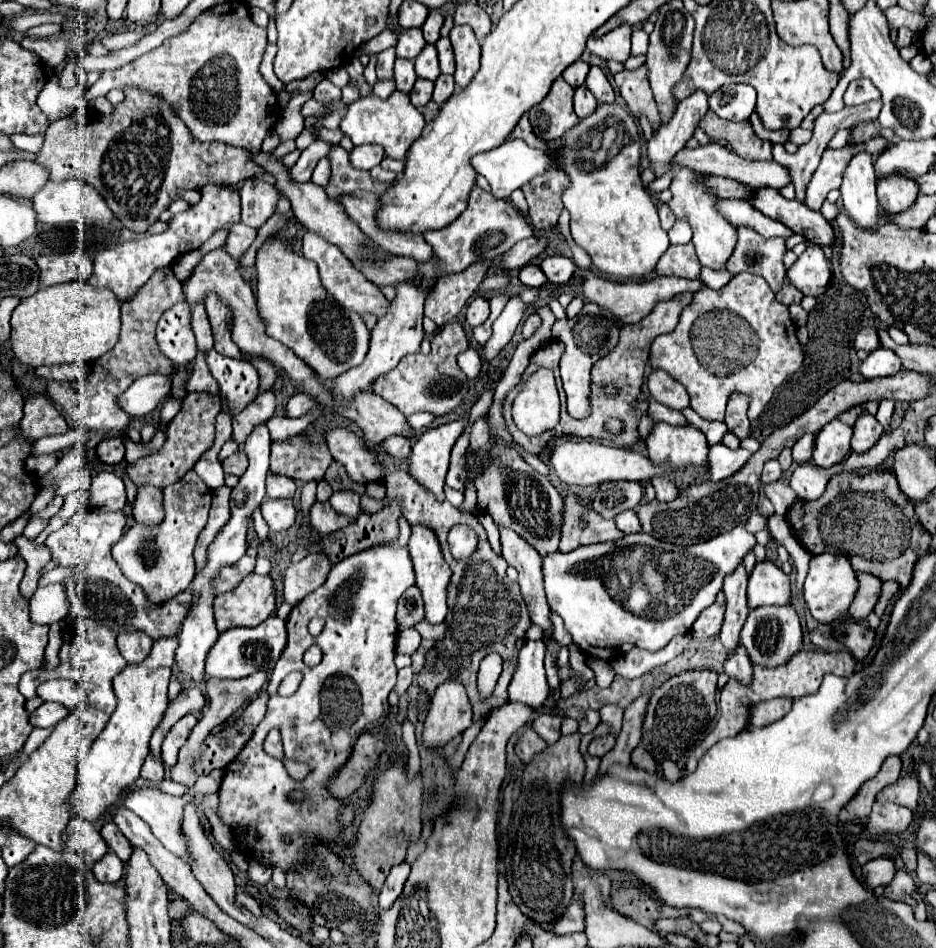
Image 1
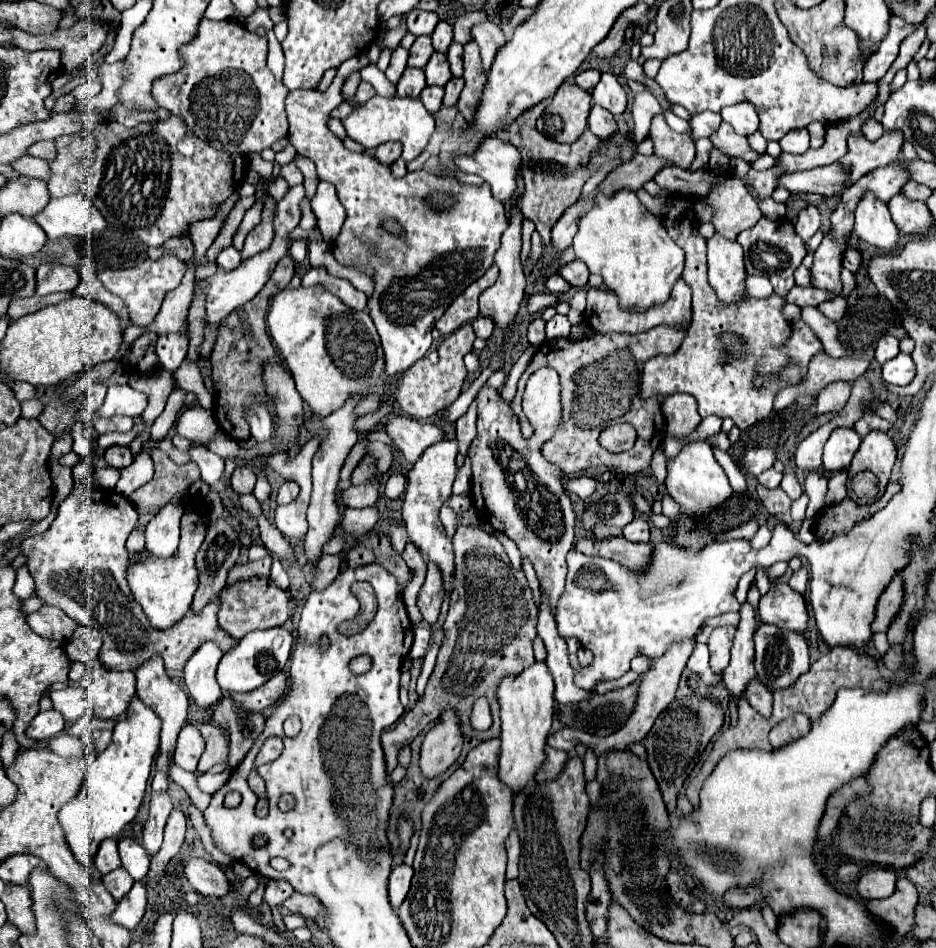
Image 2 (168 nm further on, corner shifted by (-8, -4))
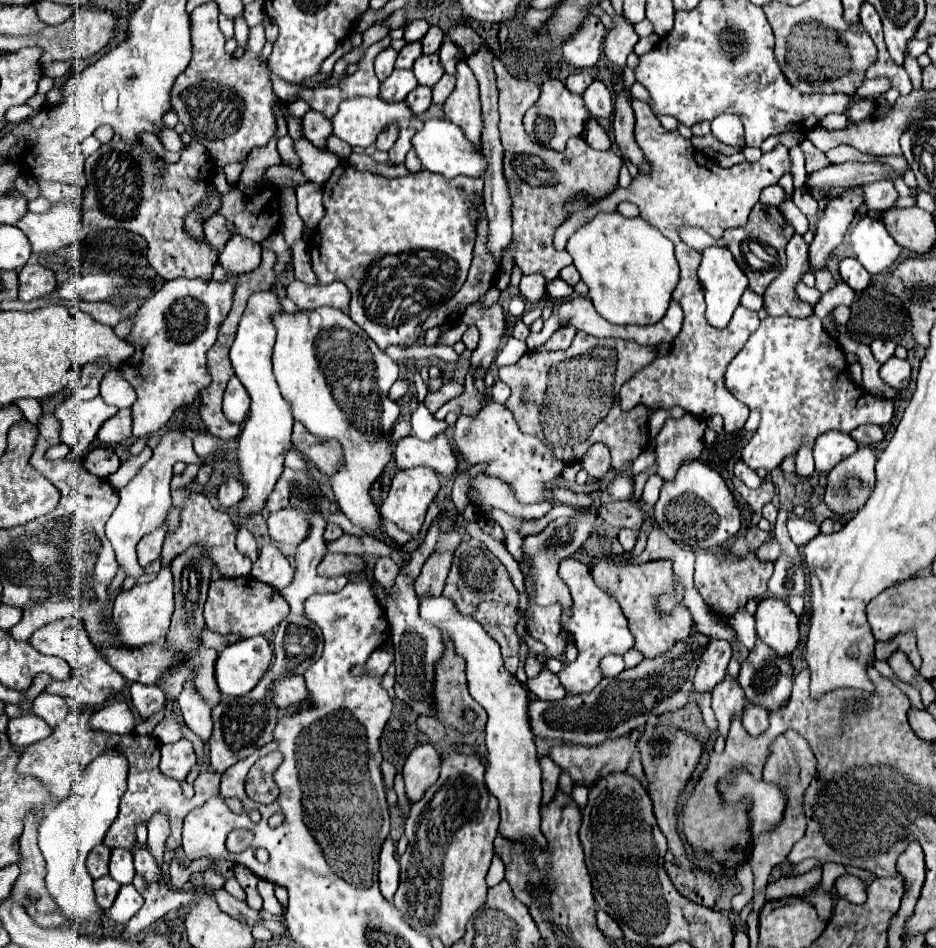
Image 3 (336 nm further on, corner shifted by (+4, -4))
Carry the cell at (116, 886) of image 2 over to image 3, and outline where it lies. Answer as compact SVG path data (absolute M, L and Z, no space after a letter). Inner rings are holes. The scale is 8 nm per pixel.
M102 876L94 882L94 892L96 892L96 902L102 910L108 910L112 906L112 902L116 900L120 890L120 884L110 880L110 876Z

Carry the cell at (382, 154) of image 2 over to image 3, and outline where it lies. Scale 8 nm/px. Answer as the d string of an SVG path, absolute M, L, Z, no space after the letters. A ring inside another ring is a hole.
M390 126L390 128L386 128L386 130L378 136L378 140L376 140L374 146L376 146L376 150L388 152L388 150L394 146L396 138L398 138L398 128L396 128L396 126Z

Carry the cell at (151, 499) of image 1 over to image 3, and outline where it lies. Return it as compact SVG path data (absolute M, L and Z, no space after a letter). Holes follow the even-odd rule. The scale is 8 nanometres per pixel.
M158 526L156 530L152 530L150 534L146 534L146 536L138 542L138 562L140 562L140 566L146 566L146 564L154 562L154 560L160 556L164 536L166 536L164 526Z

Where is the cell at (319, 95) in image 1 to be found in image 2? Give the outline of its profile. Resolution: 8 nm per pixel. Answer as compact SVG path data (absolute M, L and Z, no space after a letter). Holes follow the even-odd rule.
M359 72L352 73L347 80L345 81L344 85L342 86L341 93L344 97L353 96L356 92L356 89L361 82L361 76Z

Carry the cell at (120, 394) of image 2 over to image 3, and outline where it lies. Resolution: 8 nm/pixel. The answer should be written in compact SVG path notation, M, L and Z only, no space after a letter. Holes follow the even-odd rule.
M96 396L92 400L76 400L66 398L60 402L54 410L54 416L60 420L60 442L70 446L67 456L69 460L78 460L76 465L82 467L82 458L88 452L88 446L96 438L98 428L102 422L106 422L110 416L118 412L116 406L110 406L102 400L102 396Z

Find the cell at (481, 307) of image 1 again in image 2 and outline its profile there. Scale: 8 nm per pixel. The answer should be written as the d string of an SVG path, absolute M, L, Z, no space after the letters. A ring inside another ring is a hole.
M478 316L478 318L472 322L472 328L474 328L474 332L476 332L476 336L478 336L478 338L488 340L488 338L492 336L492 332L494 332L494 322L492 322L490 318Z

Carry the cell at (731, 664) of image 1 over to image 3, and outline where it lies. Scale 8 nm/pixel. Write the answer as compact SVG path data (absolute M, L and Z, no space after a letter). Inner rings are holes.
M746 702L746 712L742 712L742 724L752 736L758 736L768 728L768 712L764 708L758 708L758 704Z

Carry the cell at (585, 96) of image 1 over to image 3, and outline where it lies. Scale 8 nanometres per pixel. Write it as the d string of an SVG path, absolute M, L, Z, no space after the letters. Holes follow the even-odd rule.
M588 118L582 136L594 150L608 150L610 148L610 138L604 132L604 128L596 122L596 118Z

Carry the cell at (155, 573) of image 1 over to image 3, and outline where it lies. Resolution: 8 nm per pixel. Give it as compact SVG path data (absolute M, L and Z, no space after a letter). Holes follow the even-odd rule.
M162 566L162 576L160 582L148 582L148 584L138 584L130 590L120 592L114 598L114 624L120 628L120 640L130 646L138 648L144 644L152 644L160 638L166 636L168 626L170 626L170 616L174 612L174 584L172 584L172 572L170 566Z

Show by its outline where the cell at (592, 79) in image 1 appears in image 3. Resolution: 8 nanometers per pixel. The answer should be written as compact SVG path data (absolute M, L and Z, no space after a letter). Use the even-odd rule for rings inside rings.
M594 80L586 88L582 98L584 98L584 104L586 104L590 116L594 116L594 118L610 118L612 116L614 102L612 102L612 94L604 82Z

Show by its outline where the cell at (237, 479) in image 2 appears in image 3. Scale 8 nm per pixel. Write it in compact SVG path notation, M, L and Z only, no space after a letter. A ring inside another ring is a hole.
M228 478L218 488L218 500L220 500L220 504L224 508L236 506L242 498L244 498L244 486L242 486L242 482L238 478Z

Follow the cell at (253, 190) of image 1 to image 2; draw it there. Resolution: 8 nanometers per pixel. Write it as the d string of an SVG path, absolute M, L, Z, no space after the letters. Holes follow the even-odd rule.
M266 196L266 210L262 212L262 224L254 230L248 232L244 246L240 250L242 258L252 258L264 250L270 248L272 238L274 238L274 228L272 228L272 216L274 216L274 198Z

